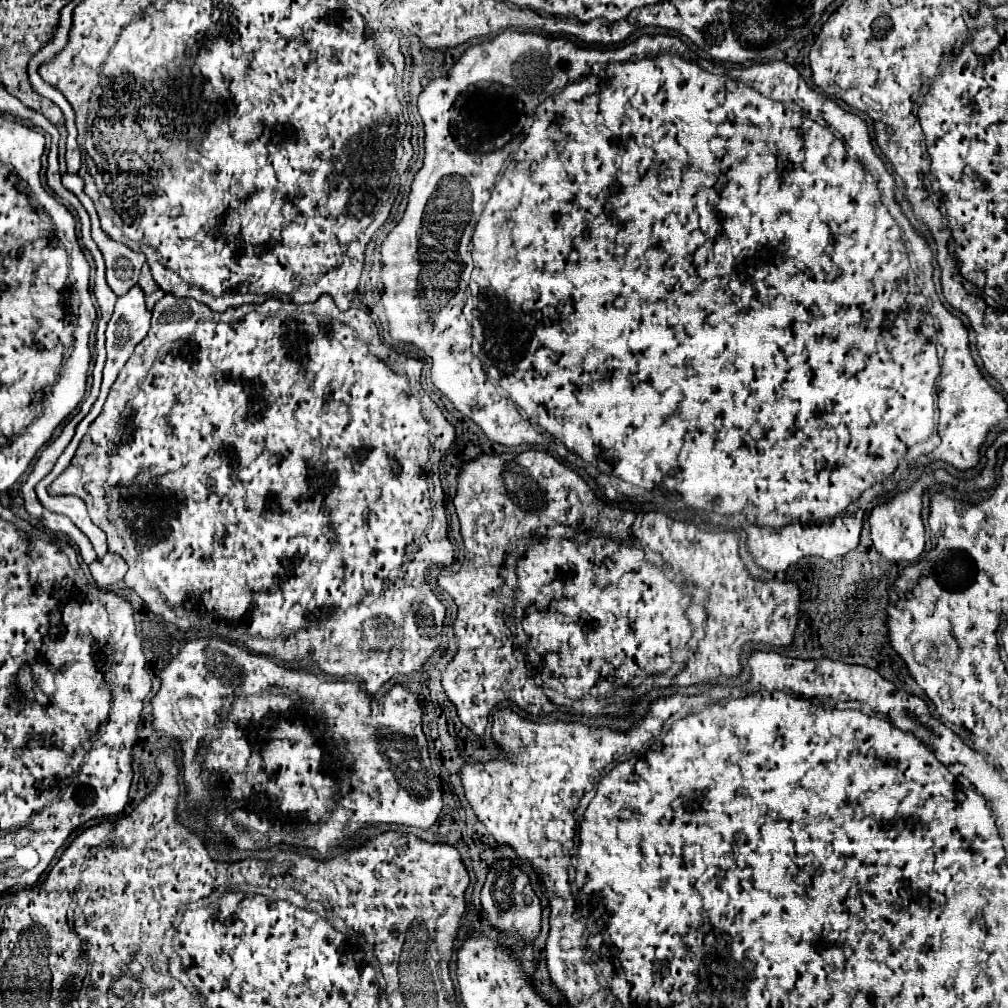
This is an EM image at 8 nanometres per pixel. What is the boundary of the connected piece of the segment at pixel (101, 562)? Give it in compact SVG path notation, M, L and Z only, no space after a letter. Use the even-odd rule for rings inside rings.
M108 552L104 558L98 558L94 564L90 564L90 574L100 588L108 588L124 578L126 568L126 562L118 554Z

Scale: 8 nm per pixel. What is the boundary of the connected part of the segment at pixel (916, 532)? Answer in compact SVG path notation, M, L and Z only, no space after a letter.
M918 480L910 490L894 496L890 502L880 504L870 514L870 536L874 548L888 560L904 560L916 562L924 552L924 524L922 524L922 492L924 482Z

